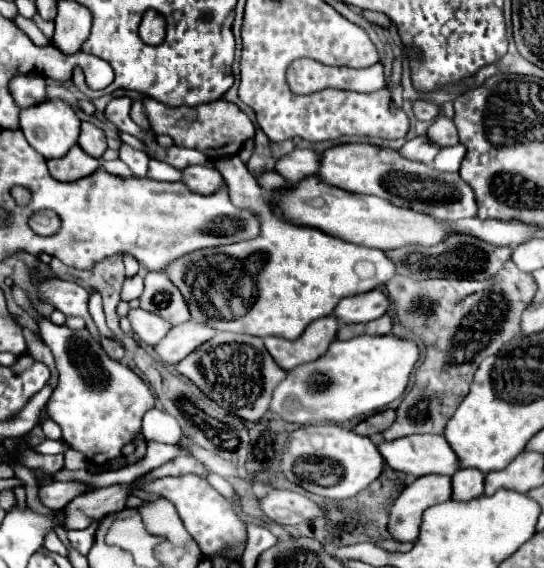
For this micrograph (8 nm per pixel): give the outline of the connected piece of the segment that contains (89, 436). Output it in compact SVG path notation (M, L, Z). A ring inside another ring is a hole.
M24 300L22 308L40 322L40 336L50 338L48 348L52 350L60 372L58 388L46 404L48 416L62 428L62 440L70 444L70 448L82 452L90 464L106 466L108 460L122 456L122 448L140 434L142 416L154 408L150 386L126 364L112 360L102 350L100 342L92 338L88 328L72 330L42 320L28 300Z

